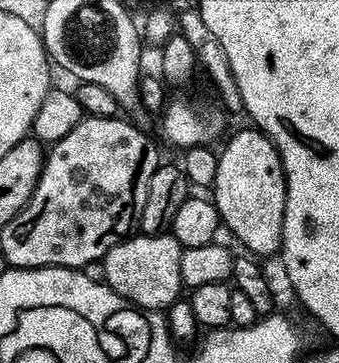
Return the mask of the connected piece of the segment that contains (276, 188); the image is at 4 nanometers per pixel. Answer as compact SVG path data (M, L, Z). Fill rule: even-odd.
M257 128L238 130L220 150L212 187L212 201L218 207L221 225L230 229L254 256L277 255L282 249L286 173L282 158L268 135Z

